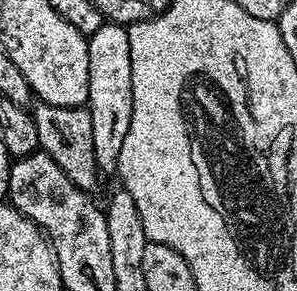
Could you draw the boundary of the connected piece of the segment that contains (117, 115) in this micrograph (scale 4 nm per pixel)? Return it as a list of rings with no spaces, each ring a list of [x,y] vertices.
[[[105,21],[97,33],[87,39],[89,49],[89,97],[86,101],[87,112],[93,121],[93,157],[97,157],[97,167],[104,176],[114,176],[119,170],[121,145],[125,145],[125,133],[129,133],[129,121],[133,117],[133,73],[127,27]]]

